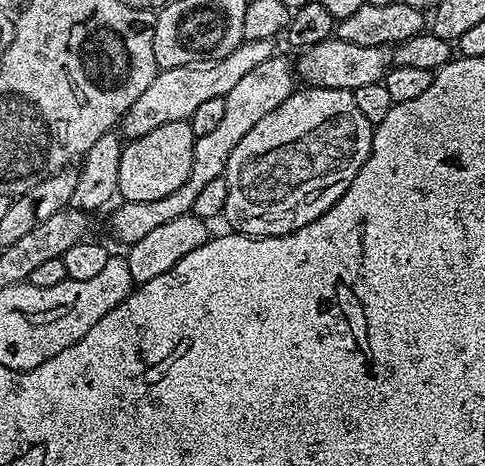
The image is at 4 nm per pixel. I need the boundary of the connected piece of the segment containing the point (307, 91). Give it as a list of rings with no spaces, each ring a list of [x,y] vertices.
[[[308,86],[297,89],[285,102],[278,104],[278,108],[274,108],[274,112],[270,112],[270,116],[262,116],[262,120],[258,120],[258,124],[254,124],[254,128],[250,128],[250,132],[246,132],[246,136],[242,136],[238,148],[234,148],[234,152],[230,152],[228,167],[224,169],[224,179],[228,181],[228,187],[226,188],[226,208],[222,215],[223,221],[228,221],[232,225],[229,227],[235,233],[246,234],[250,238],[273,238],[289,234],[318,220],[318,216],[325,214],[344,195],[346,188],[350,188],[354,176],[358,176],[358,168],[362,168],[372,147],[373,129],[373,123],[368,122],[366,116],[362,116],[358,104],[354,104],[352,91],[341,91],[338,88],[326,88],[325,86]]]

